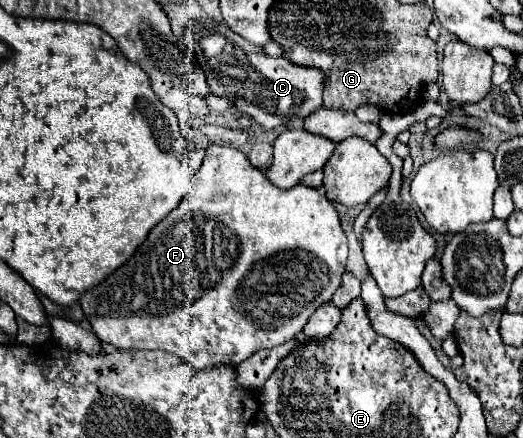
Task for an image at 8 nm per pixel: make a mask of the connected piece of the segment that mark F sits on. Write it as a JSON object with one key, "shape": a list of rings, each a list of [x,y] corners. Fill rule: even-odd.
{"shape":[[[209,146],[203,166],[195,174],[195,186],[191,192],[183,198],[183,202],[165,218],[161,220],[147,236],[147,240],[137,248],[133,258],[125,262],[119,270],[115,270],[103,284],[97,288],[89,290],[81,298],[81,308],[97,332],[97,336],[115,346],[115,348],[139,348],[139,350],[165,350],[171,354],[177,354],[181,360],[191,364],[197,372],[201,370],[211,370],[215,366],[237,366],[243,360],[247,360],[251,354],[255,354],[261,348],[275,348],[281,346],[289,340],[293,340],[299,332],[303,332],[303,326],[307,324],[309,316],[317,310],[319,304],[327,302],[333,292],[341,286],[341,276],[345,274],[345,262],[347,262],[347,238],[341,228],[337,210],[327,196],[323,196],[321,190],[317,188],[307,188],[303,184],[297,184],[289,190],[283,190],[275,184],[269,182],[267,174],[247,160],[243,152],[231,146]],[[297,254],[307,254],[307,264],[297,256]]]}

